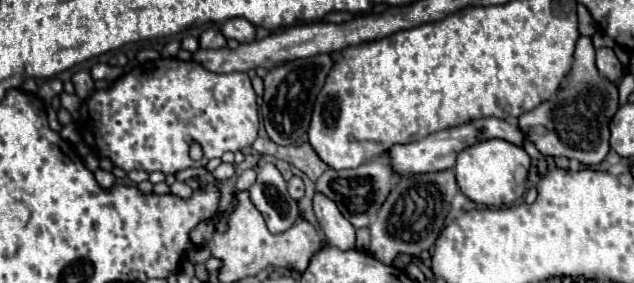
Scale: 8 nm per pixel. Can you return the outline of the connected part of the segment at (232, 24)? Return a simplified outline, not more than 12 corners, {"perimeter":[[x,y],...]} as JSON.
{"perimeter":[[231,18],[221,32],[237,42],[255,40],[255,26],[245,18]]}

